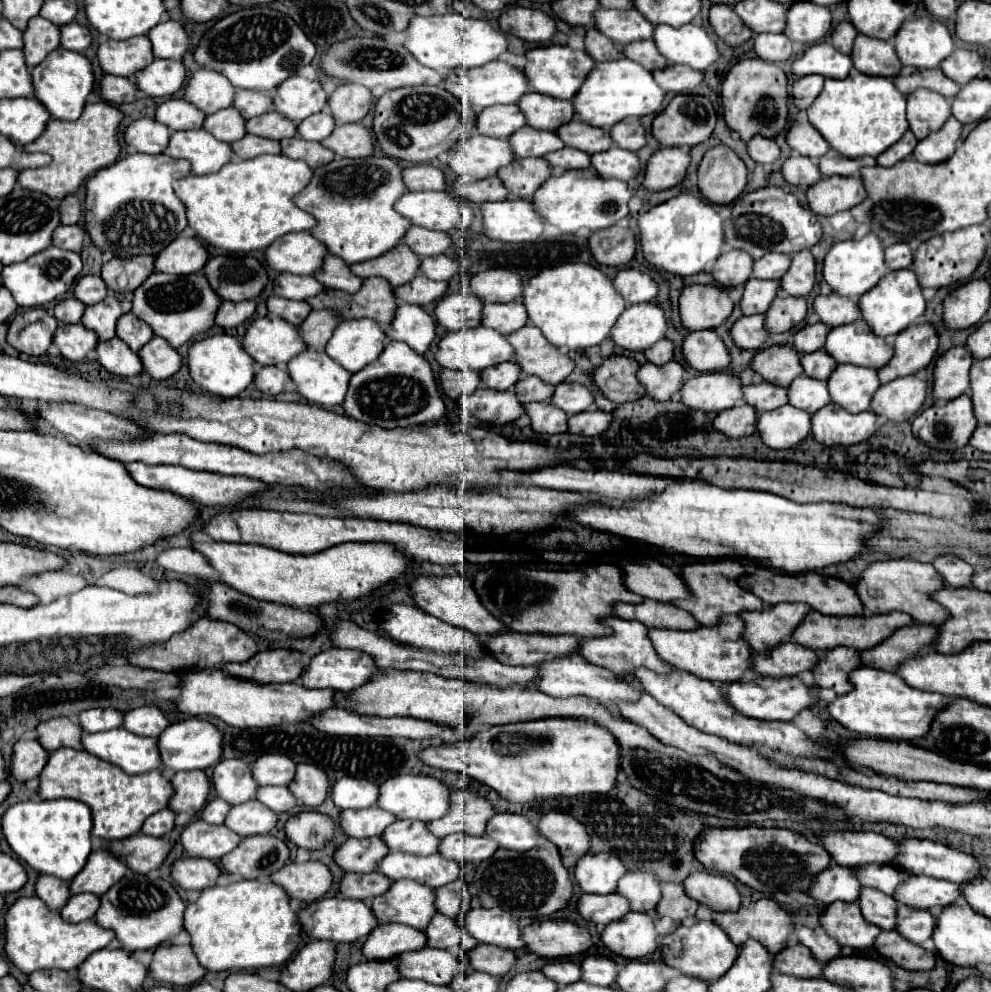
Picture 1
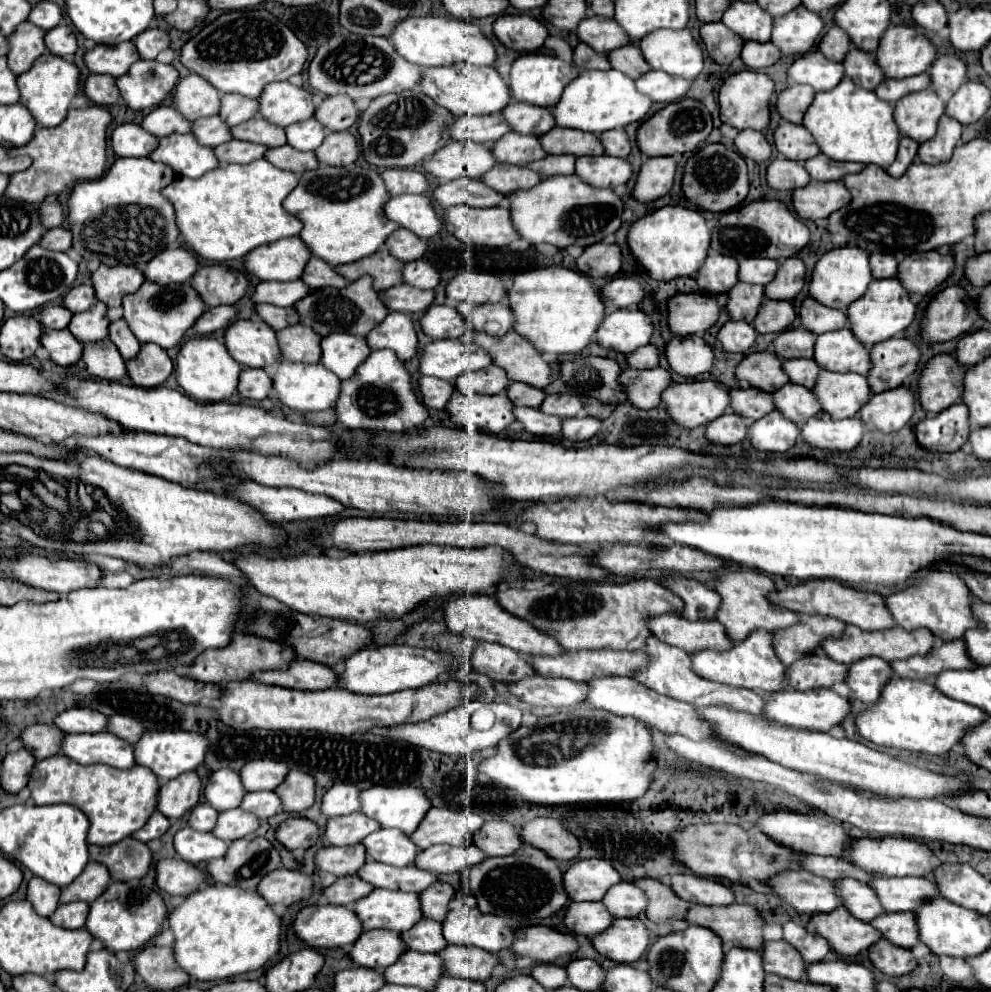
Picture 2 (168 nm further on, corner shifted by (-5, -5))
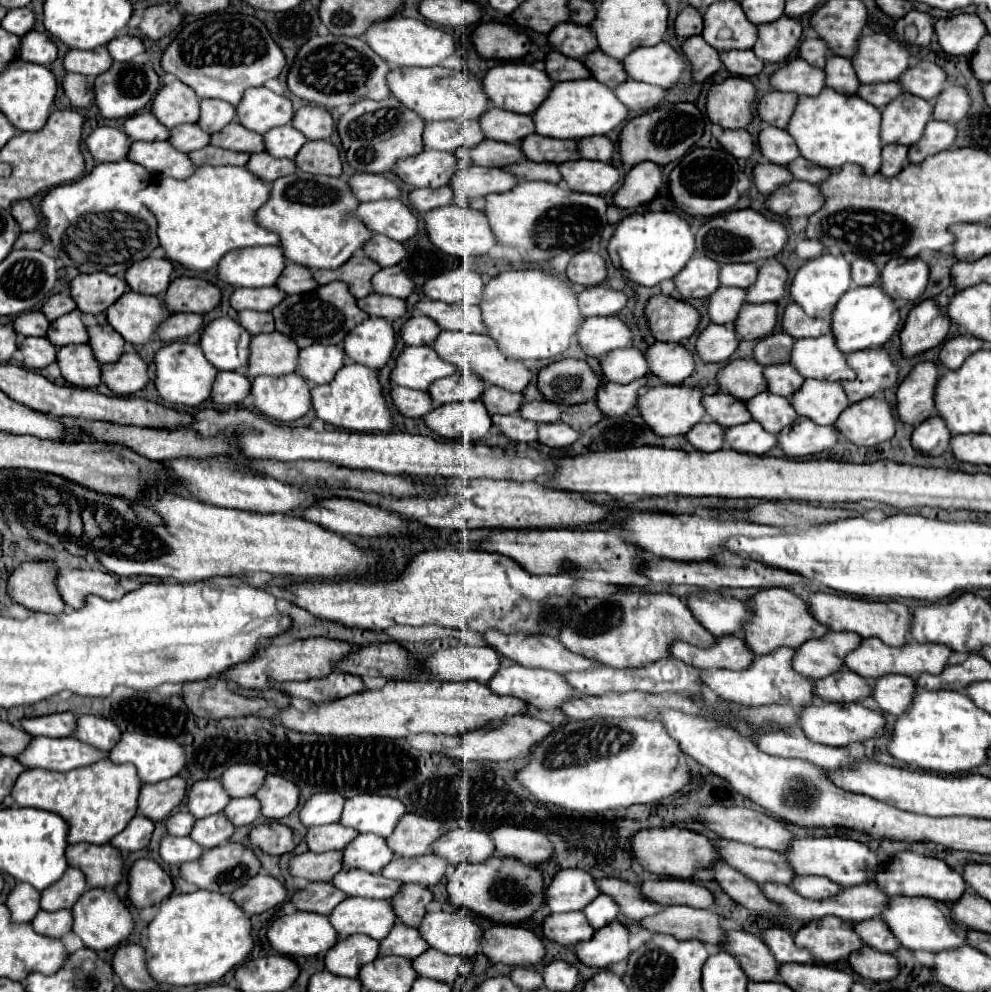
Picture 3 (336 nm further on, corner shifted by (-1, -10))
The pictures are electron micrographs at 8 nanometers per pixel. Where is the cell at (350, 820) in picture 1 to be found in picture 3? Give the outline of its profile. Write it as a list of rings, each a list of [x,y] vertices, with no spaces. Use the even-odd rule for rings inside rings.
[[[331,823],[331,825],[319,825],[311,827],[307,833],[307,845],[315,853],[325,853],[333,849],[343,849],[347,843],[351,843],[359,831],[345,827],[341,823]]]

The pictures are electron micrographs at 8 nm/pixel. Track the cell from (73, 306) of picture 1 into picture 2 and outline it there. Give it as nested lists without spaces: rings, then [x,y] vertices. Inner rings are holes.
[[[45,306],[41,312],[39,312],[39,322],[45,326],[45,328],[51,328],[51,330],[63,330],[69,326],[71,322],[71,312],[65,310],[63,306]]]

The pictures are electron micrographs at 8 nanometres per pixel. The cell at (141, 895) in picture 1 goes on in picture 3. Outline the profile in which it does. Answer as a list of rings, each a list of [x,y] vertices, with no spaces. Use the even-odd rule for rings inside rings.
[[[89,889],[81,895],[81,899],[73,905],[73,931],[83,939],[85,947],[93,951],[117,949],[119,945],[127,943],[129,935],[133,933],[135,919],[127,907],[127,903],[113,891],[113,889]]]

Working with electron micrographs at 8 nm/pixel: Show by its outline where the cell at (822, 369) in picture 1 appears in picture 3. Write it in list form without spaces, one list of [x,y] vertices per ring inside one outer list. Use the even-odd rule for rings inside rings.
[[[769,365],[765,367],[765,375],[769,381],[769,389],[775,395],[791,397],[805,381],[805,377],[791,365]]]

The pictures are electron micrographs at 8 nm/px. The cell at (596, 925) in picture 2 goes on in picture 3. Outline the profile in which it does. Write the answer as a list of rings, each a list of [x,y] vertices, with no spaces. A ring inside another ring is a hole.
[[[571,911],[571,913],[549,915],[543,923],[543,933],[549,941],[569,947],[591,939],[595,929],[591,927],[583,911]]]

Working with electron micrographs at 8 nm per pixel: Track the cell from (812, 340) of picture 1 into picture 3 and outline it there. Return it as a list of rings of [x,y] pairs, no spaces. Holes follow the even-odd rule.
[[[773,333],[755,345],[755,361],[761,365],[789,363],[795,339],[787,333]]]

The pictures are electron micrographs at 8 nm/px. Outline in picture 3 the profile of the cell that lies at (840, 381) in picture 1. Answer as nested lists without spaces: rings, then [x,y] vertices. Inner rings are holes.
[[[805,379],[803,387],[791,397],[791,405],[801,417],[819,425],[835,425],[837,417],[849,407],[849,399],[839,381]]]

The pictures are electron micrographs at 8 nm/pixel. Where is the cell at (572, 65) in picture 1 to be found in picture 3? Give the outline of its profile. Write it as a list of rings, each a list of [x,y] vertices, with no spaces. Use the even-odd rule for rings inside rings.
[[[503,63],[493,67],[487,77],[483,79],[483,87],[487,91],[489,101],[505,111],[513,111],[513,113],[525,113],[531,115],[541,103],[543,99],[549,95],[551,87],[553,87],[553,79],[549,77],[547,71],[535,69],[533,65],[527,63]]]

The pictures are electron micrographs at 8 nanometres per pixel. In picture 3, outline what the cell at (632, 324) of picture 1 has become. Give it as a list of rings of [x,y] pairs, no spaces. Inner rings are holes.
[[[587,317],[577,339],[587,355],[601,359],[615,349],[631,347],[633,331],[619,317]]]

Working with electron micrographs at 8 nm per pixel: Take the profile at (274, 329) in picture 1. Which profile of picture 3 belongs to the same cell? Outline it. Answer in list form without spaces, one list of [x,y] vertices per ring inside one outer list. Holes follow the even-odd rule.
[[[221,317],[203,329],[199,345],[219,371],[243,371],[251,355],[251,333],[231,317]]]

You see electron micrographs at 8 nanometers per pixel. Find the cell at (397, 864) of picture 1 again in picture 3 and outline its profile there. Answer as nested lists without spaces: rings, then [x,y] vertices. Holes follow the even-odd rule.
[[[363,869],[339,871],[339,875],[335,875],[333,879],[333,885],[345,891],[349,897],[373,897],[373,899],[391,899],[403,887],[403,883],[399,881]]]

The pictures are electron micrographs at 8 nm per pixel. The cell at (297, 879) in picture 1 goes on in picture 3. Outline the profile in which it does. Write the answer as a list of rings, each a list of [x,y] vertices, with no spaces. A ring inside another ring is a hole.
[[[255,875],[251,883],[245,883],[235,891],[233,901],[247,911],[247,915],[265,913],[277,905],[281,905],[287,897],[287,889],[273,875]]]

